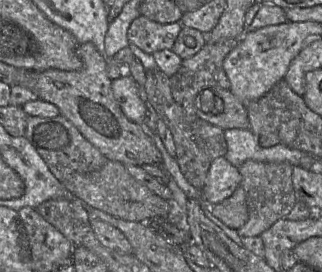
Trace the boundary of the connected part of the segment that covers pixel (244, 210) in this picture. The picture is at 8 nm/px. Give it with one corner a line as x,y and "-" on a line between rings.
238,186
230,197
211,205
211,213
231,229
238,230
243,227
248,220
248,206
244,189

